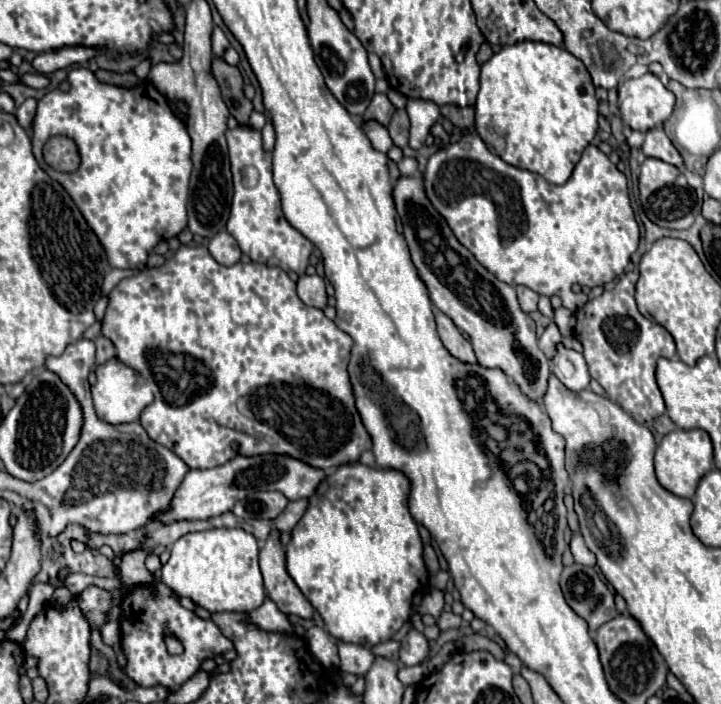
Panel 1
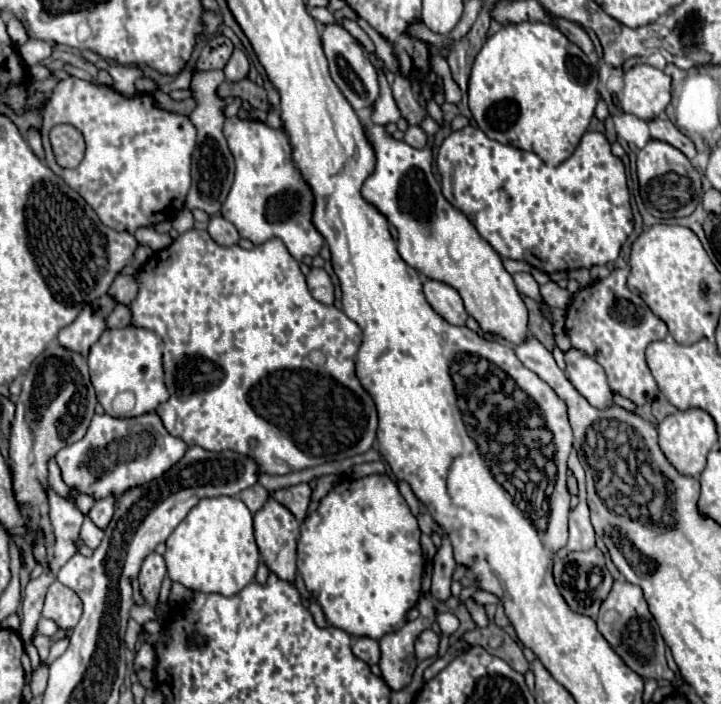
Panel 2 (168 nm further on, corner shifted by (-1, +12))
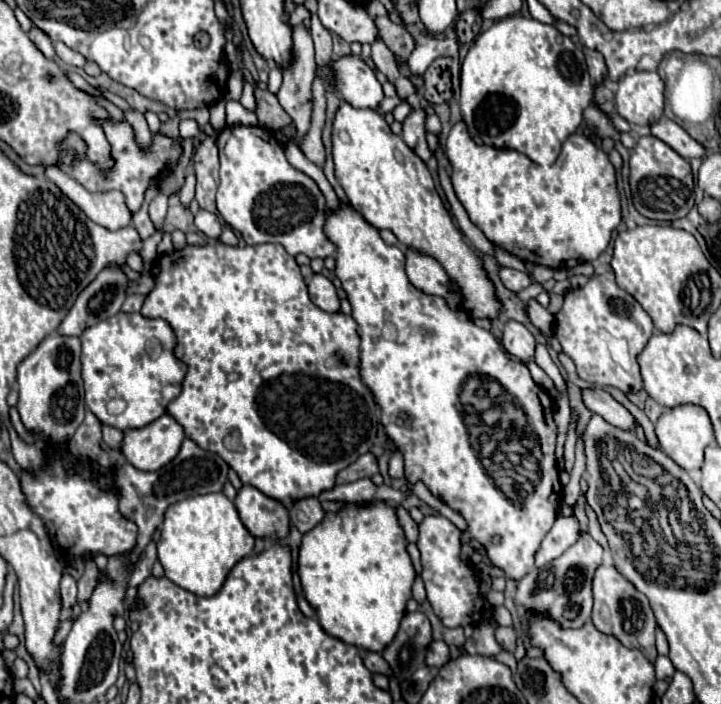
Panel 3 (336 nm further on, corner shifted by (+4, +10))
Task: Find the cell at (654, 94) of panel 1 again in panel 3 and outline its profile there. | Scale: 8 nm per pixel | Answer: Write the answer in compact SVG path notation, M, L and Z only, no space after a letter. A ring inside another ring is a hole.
M628 72L618 82L614 104L630 124L652 126L664 114L664 82L658 72Z

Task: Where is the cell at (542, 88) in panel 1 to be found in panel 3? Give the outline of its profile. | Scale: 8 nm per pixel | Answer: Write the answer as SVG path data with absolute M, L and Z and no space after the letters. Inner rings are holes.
M508 16L502 20L496 20L488 30L484 30L482 34L478 34L478 38L474 40L474 44L470 46L464 62L462 62L462 76L460 76L460 110L462 110L462 118L466 122L468 128L478 128L478 132L482 134L480 140L486 146L494 146L494 148L510 148L516 150L520 154L526 154L530 160L534 160L538 166L550 166L562 148L562 142L576 132L576 128L582 122L582 112L584 108L592 102L592 84L590 84L590 76L588 76L588 68L586 68L586 60L584 60L584 52L582 48L578 48L568 36L562 36L554 26L550 24L542 24L534 18L522 18L522 16Z

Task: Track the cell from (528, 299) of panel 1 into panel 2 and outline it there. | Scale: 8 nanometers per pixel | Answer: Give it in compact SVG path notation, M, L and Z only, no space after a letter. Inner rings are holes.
M517 272L513 274L513 280L519 288L519 292L523 296L529 296L529 298L535 298L535 300L541 300L541 294L539 294L539 284L535 282L535 278L527 272Z

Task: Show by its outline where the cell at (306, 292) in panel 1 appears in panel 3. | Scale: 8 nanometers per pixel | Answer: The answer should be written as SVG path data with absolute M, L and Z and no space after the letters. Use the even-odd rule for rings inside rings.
M314 274L308 284L308 292L310 292L312 302L318 308L322 308L324 312L338 312L340 310L340 300L338 300L336 288L326 276Z

